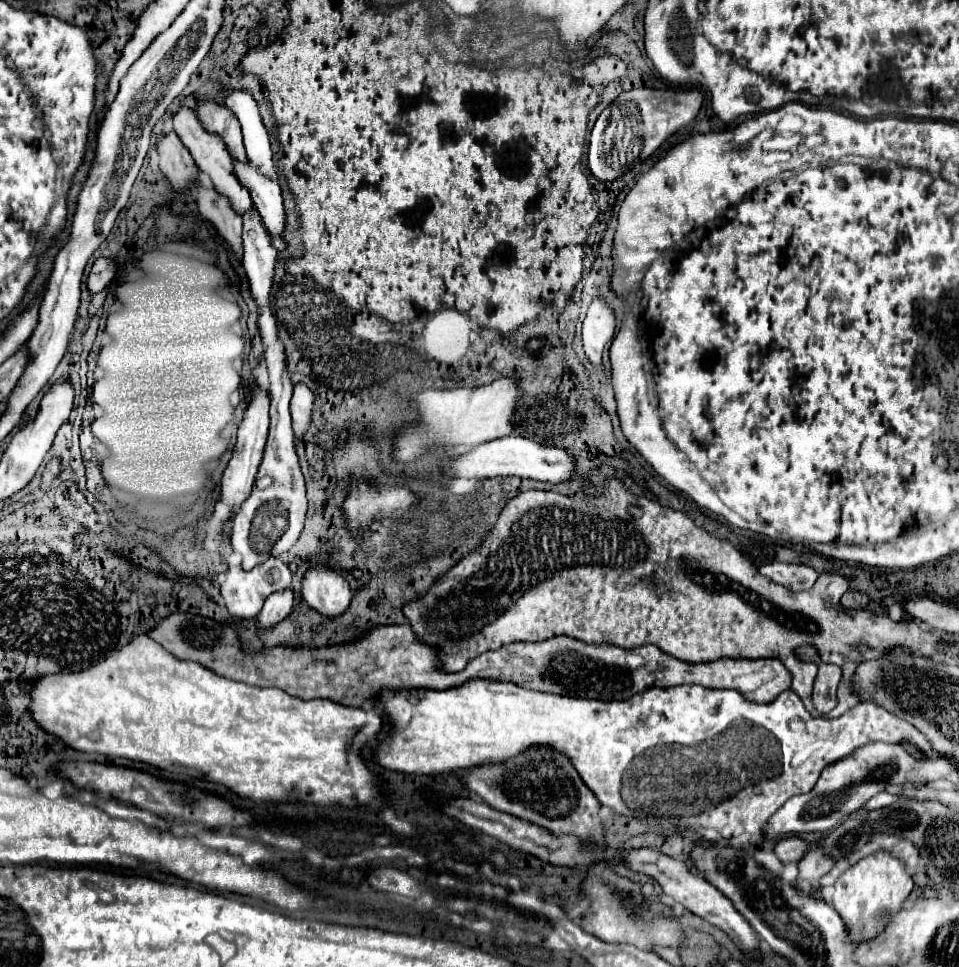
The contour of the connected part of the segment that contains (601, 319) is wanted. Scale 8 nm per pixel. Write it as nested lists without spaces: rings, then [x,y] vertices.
[[[595,295],[583,321],[583,349],[593,365],[601,363],[603,347],[613,337],[613,333],[615,311],[599,295]]]

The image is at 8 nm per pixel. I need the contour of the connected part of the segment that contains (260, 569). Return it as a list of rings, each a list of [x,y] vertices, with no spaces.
[[[269,557],[269,561],[255,565],[249,571],[241,569],[241,565],[231,565],[225,573],[225,581],[221,583],[221,595],[231,615],[239,615],[241,619],[253,619],[261,611],[265,597],[289,585],[291,585],[291,569],[287,567],[287,563],[283,563],[279,557]]]

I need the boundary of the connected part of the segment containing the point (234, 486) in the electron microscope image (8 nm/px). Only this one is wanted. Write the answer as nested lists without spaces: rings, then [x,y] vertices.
[[[259,385],[253,391],[253,401],[249,403],[243,423],[239,427],[239,437],[237,437],[237,445],[233,451],[233,457],[229,461],[229,467],[225,469],[223,481],[221,481],[221,493],[223,499],[229,503],[229,507],[233,511],[237,511],[245,497],[249,497],[249,491],[253,487],[253,477],[257,475],[257,469],[261,465],[261,457],[263,457],[263,449],[265,449],[265,441],[267,441],[267,429],[269,429],[269,395],[267,391],[263,391]]]

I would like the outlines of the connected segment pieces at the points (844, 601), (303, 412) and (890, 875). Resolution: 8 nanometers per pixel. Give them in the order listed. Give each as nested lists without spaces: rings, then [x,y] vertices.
[[[847,591],[841,597],[841,607],[845,609],[865,609],[869,605],[869,597],[859,591]]]
[[[305,383],[295,385],[293,399],[291,399],[291,417],[293,417],[295,437],[301,437],[309,429],[311,407],[313,407],[313,391]]]
[[[873,853],[853,867],[849,867],[837,881],[833,893],[833,907],[843,917],[853,941],[877,937],[887,921],[903,909],[903,901],[913,889],[913,877],[907,873],[905,863],[891,853]]]

